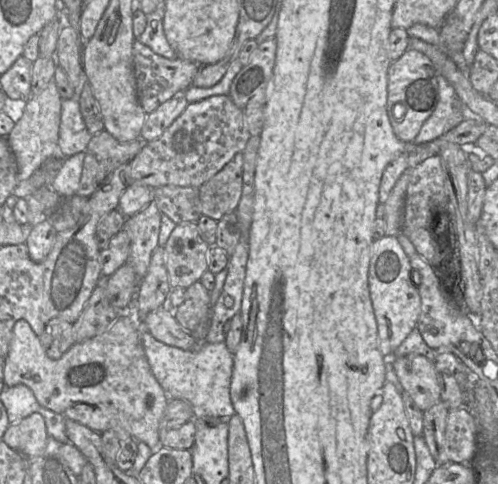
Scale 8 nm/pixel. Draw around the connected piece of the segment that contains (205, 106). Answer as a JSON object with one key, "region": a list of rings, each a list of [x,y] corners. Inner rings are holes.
{"region":[[[215,95],[198,102],[189,103],[183,113],[163,132],[156,140],[145,142],[140,152],[125,166],[124,181],[126,185],[142,185],[148,188],[156,188],[166,185],[199,188],[216,173],[218,173],[237,153],[242,153],[251,138],[251,134],[244,121],[243,109],[238,108],[229,95]]]}

